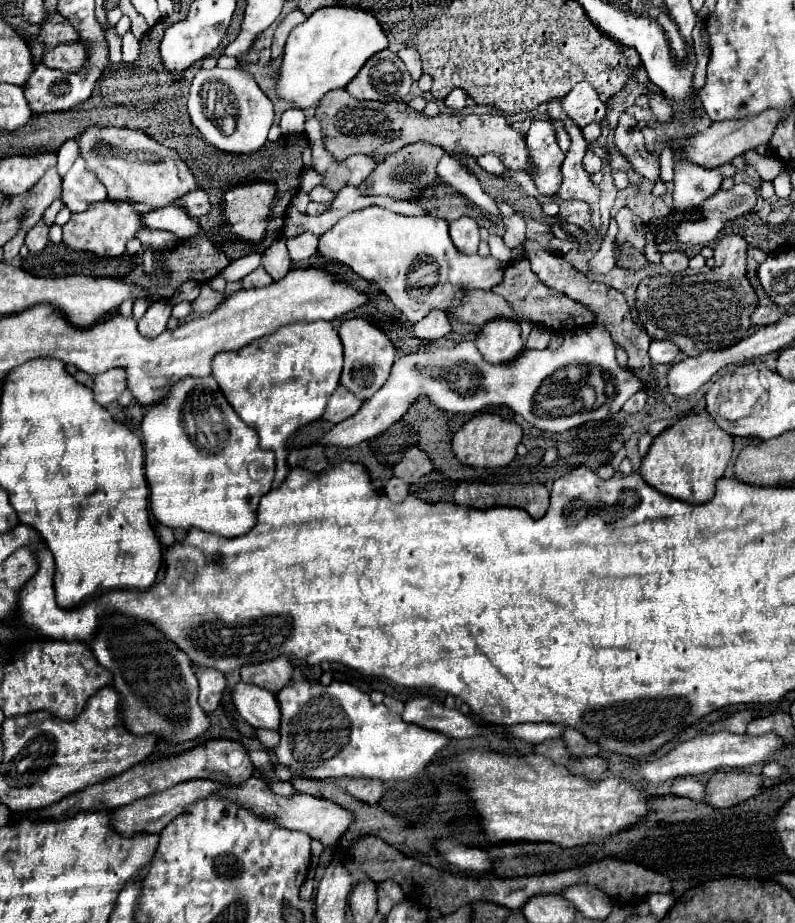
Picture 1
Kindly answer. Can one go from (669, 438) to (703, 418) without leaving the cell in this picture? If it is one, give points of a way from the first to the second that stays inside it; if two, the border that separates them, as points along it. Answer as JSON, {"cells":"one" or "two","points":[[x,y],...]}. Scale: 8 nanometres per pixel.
{"cells":"one","points":[[671,435]]}

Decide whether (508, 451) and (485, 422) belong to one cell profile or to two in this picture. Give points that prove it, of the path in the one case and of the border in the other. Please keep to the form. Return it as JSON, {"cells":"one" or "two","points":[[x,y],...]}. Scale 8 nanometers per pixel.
{"cells":"one","points":[[498,435]]}

